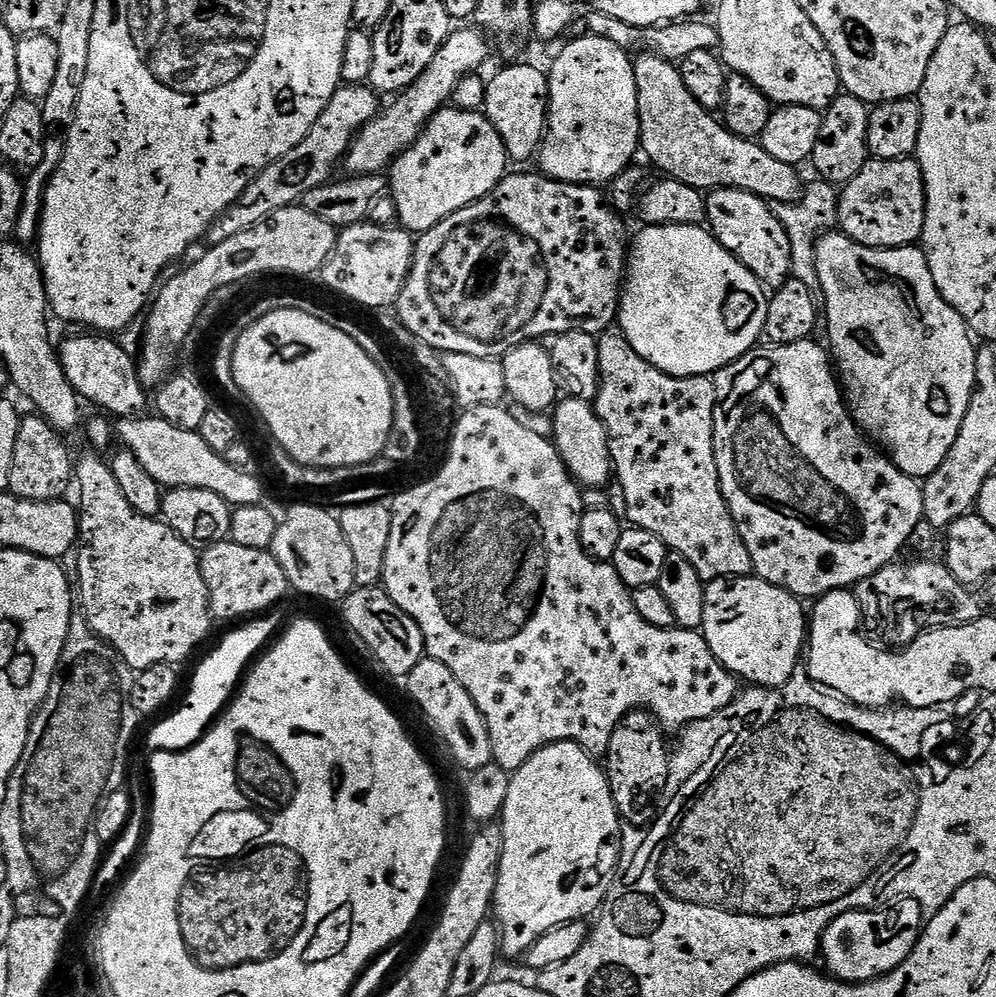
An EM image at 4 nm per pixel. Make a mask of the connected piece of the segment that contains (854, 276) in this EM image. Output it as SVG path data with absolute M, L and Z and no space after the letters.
M839 230L829 231L816 242L816 269L822 293L822 312L828 315L828 340L832 343L830 356L834 361L835 371L842 381L842 388L850 397L852 419L883 451L898 470L913 478L926 478L942 466L946 454L950 454L950 446L954 446L954 438L958 438L958 430L962 426L962 418L966 418L966 406L970 406L972 392L976 389L976 349L973 333L968 331L966 322L938 294L938 286L934 286L934 274L930 274L930 266L924 257L924 249L920 246L907 248L871 248L862 246L851 240Z

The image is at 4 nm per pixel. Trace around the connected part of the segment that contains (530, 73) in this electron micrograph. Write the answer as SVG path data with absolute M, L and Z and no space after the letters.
M512 64L502 69L493 80L489 79L487 85L482 111L494 130L498 130L509 161L528 160L531 156L533 159L544 143L544 130L548 127L547 71L532 64Z

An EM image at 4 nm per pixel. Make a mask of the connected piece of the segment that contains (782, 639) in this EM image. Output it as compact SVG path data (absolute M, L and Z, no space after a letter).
M727 576L705 583L706 610L702 635L714 658L741 681L762 688L781 688L798 671L806 648L806 608L786 590L759 576Z

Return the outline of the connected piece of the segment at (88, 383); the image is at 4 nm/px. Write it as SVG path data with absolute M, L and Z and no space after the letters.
M80 334L84 336L72 336L69 340L59 341L58 355L62 362L62 370L66 370L66 378L70 378L70 386L74 386L76 395L81 401L97 404L109 412L109 417L132 418L144 408L144 392L146 386L140 381L140 369L137 361L120 344L115 344L115 339L104 334Z

